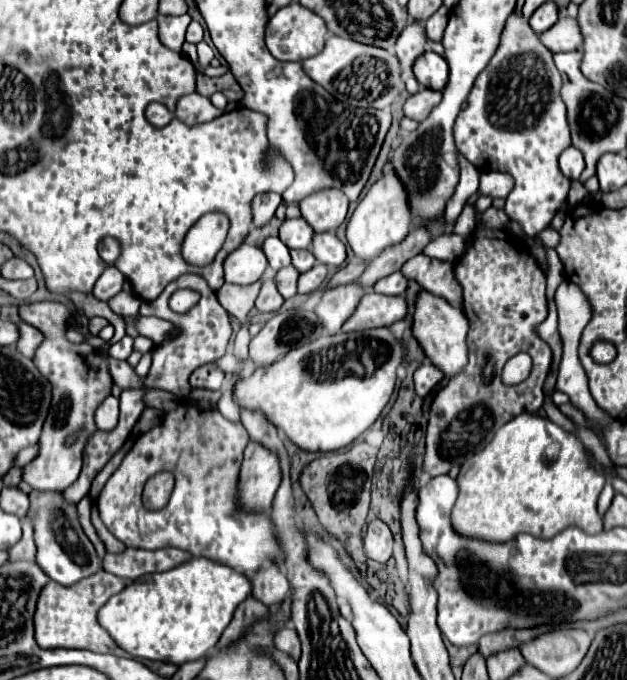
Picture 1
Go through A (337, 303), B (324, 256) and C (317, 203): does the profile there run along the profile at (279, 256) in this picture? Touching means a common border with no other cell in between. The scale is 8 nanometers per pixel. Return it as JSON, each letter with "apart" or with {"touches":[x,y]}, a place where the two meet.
{"A":"apart","B":"apart","C":"apart"}

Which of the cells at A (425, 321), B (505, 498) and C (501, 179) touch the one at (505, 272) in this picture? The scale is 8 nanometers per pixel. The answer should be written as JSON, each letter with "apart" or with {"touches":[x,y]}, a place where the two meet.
{"A":{"touches":[467,342]},"B":{"touches":[495,432]},"C":"apart"}

